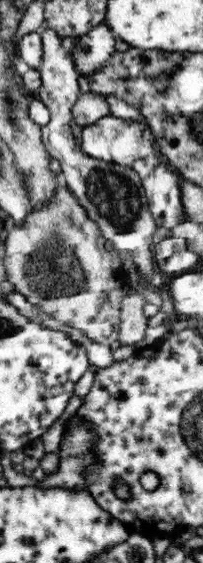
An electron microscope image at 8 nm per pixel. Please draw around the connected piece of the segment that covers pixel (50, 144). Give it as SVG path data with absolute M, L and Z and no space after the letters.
M48 28L41 37L43 61L38 69L41 87L36 96L51 112L50 123L41 128L46 149L52 158L60 162L66 188L78 205L86 210L87 216L100 228L104 239L109 239L118 251L130 252L130 258L137 264L141 279L149 281L153 287L157 282L154 277L156 267L152 262L150 247L153 244L152 233L156 231L157 225L147 203L142 182L137 172L128 165L95 160L87 157L79 148L69 125L69 121L73 119L72 108L81 95L75 61L64 50L62 38L58 37L56 32Z

